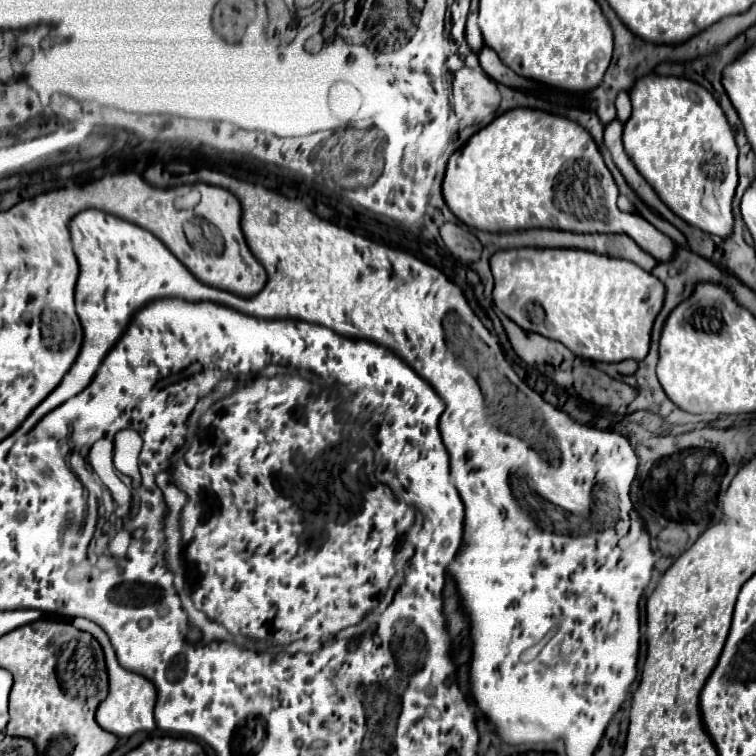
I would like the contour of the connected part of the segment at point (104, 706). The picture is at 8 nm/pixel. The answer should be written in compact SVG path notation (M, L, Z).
M73 619L73 625L77 629L83 629L87 633L95 635L95 639L99 641L99 645L103 647L103 653L105 653L105 663L107 663L107 671L109 671L109 695L97 707L97 723L117 737L131 737L137 731L153 731L155 729L153 707L155 707L155 699L157 699L157 691L155 691L153 683L119 665L107 633L99 625L95 625L89 619Z

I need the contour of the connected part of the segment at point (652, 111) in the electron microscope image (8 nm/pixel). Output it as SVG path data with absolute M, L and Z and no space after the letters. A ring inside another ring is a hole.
M653 73L641 77L629 97L633 113L623 129L623 145L637 171L675 215L707 233L727 237L733 229L731 201L739 151L715 97L695 81Z

